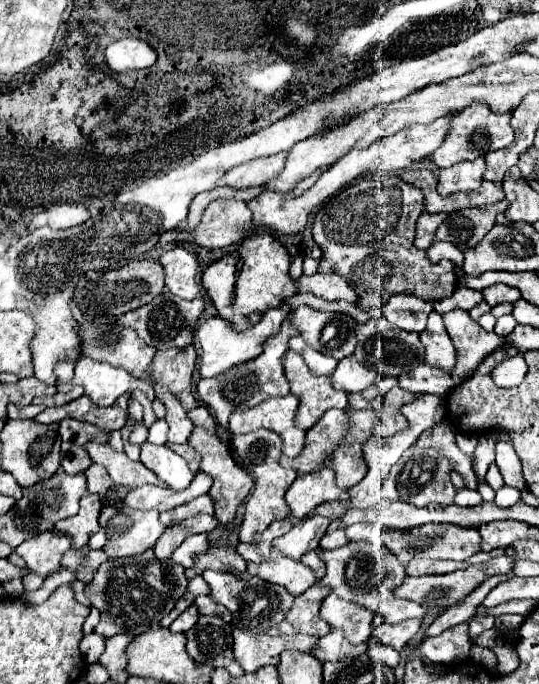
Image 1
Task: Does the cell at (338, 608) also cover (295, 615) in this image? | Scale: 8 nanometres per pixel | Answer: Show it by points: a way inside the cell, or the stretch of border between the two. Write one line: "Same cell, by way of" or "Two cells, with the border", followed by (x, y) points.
Two cells, with the border (332, 592), (325, 597), (325, 600), (323, 601), (320, 610), (321, 619), (323, 621), (326, 621), (332, 628)

